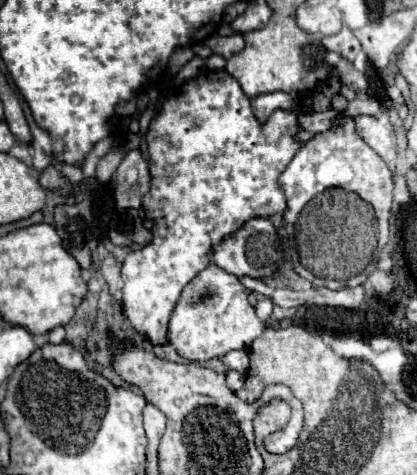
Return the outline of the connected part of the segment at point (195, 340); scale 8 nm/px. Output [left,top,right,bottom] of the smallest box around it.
[168,264,266,362]

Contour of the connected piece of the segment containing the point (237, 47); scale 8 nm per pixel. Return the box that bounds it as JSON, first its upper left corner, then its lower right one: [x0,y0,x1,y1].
[206,34,244,60]

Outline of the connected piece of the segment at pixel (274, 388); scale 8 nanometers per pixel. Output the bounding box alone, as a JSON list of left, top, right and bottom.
[260,384,296,410]

